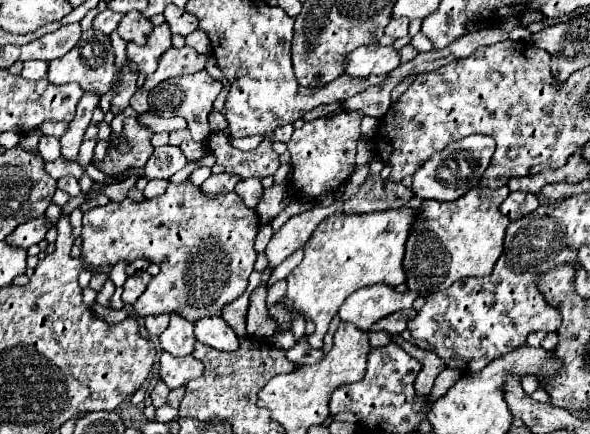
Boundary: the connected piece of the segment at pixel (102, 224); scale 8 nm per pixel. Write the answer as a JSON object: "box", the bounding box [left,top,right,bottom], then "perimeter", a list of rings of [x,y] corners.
{"box":[70,182,259,322],"perimeter":[[[189,182],[179,186],[169,184],[167,192],[153,200],[131,202],[125,198],[123,202],[91,208],[85,214],[76,208],[70,219],[73,234],[81,232],[81,258],[89,268],[115,264],[119,260],[133,262],[137,258],[149,258],[159,264],[160,272],[152,277],[145,292],[133,304],[135,312],[143,318],[177,312],[195,322],[205,316],[221,314],[225,304],[237,300],[245,292],[247,278],[257,258],[253,250],[259,230],[255,210],[247,208],[235,192],[207,196]]]}

